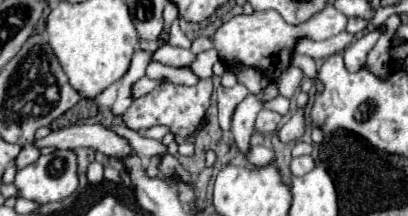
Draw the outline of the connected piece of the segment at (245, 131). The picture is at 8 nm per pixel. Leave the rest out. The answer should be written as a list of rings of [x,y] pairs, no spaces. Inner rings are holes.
[[[268,84],[258,94],[248,94],[234,110],[232,114],[232,134],[238,144],[238,148],[246,154],[250,148],[250,136],[254,132],[254,120],[258,112],[264,108],[268,100],[274,100],[278,96],[278,88],[274,84]]]

